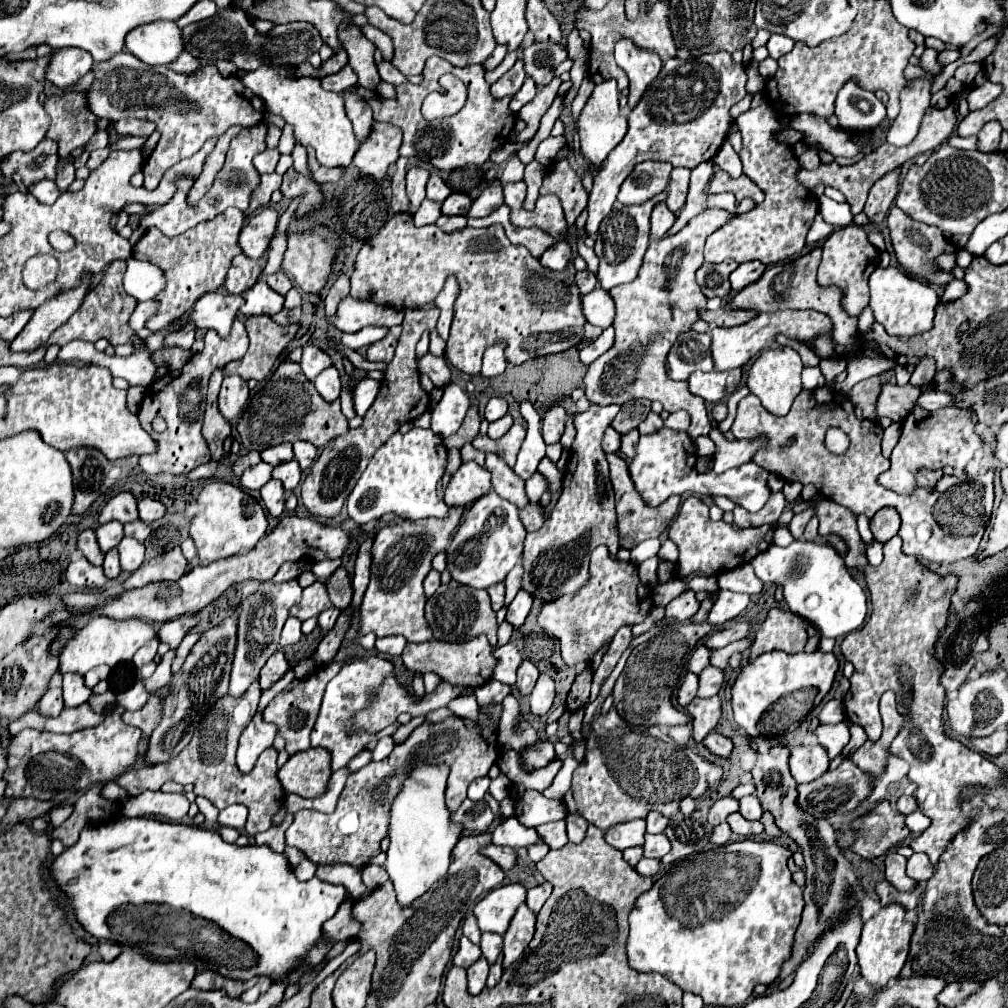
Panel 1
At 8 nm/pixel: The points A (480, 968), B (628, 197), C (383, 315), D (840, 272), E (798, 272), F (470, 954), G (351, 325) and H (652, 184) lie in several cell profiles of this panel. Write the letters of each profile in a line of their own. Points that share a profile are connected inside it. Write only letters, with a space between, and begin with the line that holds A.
A
B H
C G
D
E
F

